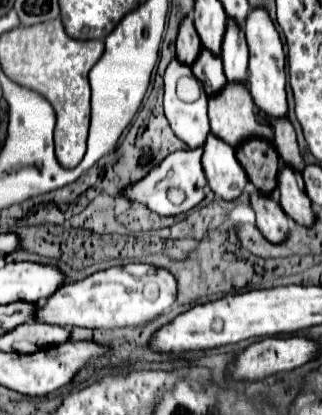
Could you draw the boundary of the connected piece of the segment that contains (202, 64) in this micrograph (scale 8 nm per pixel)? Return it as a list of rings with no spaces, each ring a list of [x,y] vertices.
[[[200,52],[198,64],[194,64],[192,72],[202,82],[206,96],[218,94],[228,82],[222,72],[222,60],[216,56],[210,56],[210,52]]]

